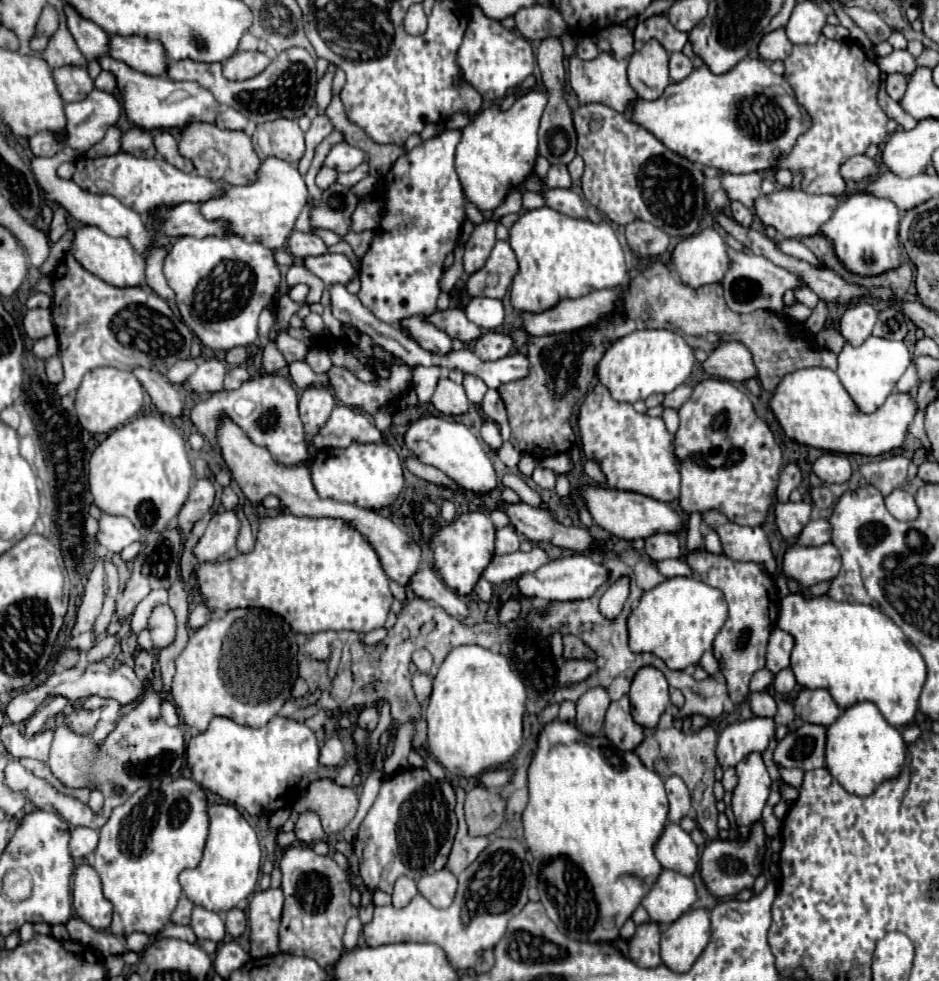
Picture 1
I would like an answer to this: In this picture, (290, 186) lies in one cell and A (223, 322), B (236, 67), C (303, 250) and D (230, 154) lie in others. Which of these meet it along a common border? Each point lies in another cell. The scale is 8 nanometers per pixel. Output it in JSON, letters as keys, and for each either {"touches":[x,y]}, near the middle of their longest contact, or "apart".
{"A":{"touches":[253,241]},"B":"apart","C":{"touches":[288,238]},"D":{"touches":[250,182]}}

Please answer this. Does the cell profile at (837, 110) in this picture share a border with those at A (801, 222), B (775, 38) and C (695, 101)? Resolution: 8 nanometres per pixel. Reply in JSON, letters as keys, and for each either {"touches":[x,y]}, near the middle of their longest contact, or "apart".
{"A":{"touches":[820,193]},"B":{"touches":[788,54]},"C":{"touches":[803,108]}}

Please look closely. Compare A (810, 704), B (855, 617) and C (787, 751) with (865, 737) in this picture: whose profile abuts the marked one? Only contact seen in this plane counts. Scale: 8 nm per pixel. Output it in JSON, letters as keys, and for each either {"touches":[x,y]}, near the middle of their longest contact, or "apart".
{"A":{"touches":[835,721]},"B":{"touches":[877,708]},"C":{"touches":[825,746]}}

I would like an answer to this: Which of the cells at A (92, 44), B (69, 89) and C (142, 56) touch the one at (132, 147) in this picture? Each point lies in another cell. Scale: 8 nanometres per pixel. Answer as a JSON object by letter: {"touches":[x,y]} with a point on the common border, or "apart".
{"A":"apart","B":"apart","C":"apart"}

